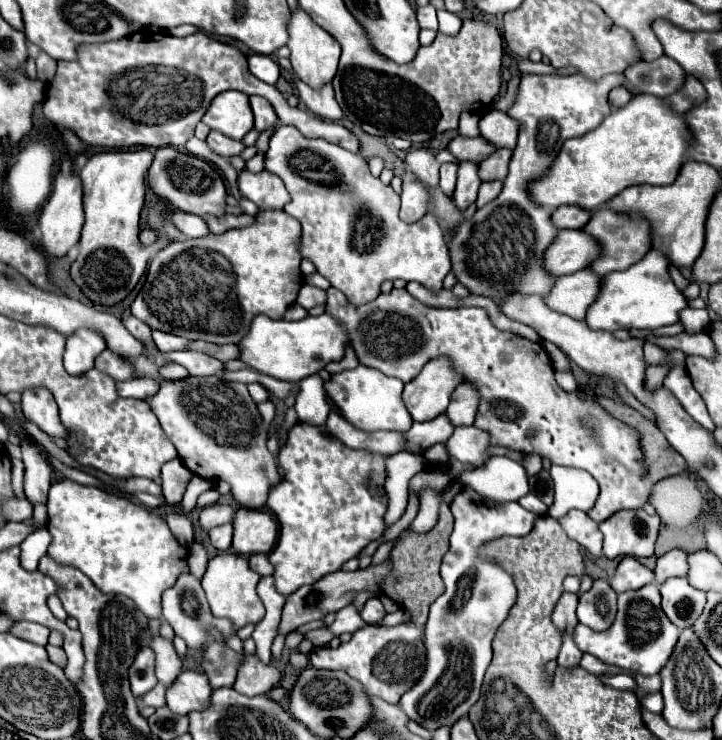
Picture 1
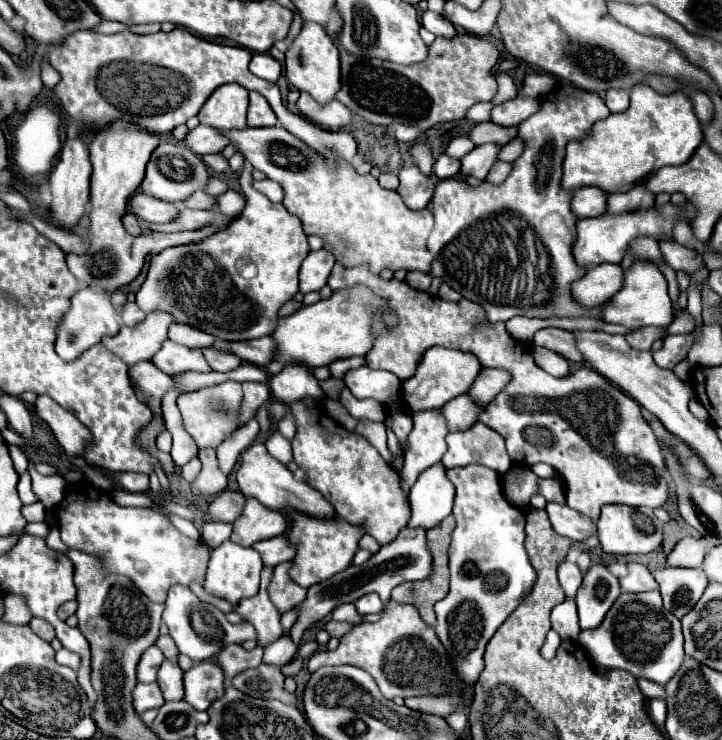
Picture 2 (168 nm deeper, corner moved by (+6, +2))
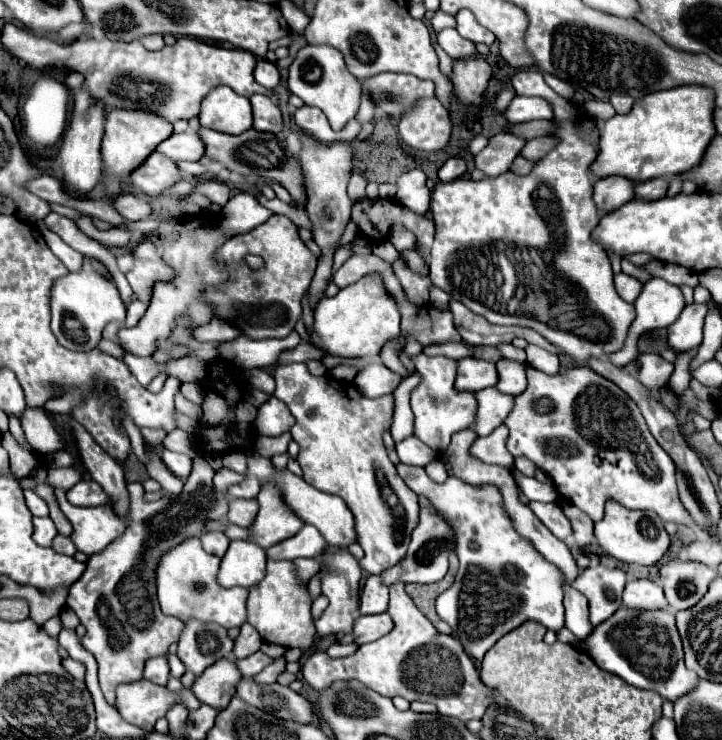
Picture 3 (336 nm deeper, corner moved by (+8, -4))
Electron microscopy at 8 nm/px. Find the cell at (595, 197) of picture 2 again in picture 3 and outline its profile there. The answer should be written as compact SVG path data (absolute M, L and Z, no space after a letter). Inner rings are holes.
M601 178L593 184L593 202L601 214L609 214L633 198L633 188L627 178Z

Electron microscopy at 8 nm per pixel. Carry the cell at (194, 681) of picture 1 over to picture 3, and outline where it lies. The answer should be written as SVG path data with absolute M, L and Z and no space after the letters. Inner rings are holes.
M225 658L209 666L201 676L195 678L191 690L201 704L207 704L215 710L221 710L229 704L235 694L235 686L241 680L241 674L233 660Z

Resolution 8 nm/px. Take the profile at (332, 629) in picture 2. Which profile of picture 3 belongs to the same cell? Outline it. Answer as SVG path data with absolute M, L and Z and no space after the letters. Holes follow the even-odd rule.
M387 612L375 614L375 616L357 616L351 636L353 636L353 642L361 646L385 636L391 628L393 628L393 620Z

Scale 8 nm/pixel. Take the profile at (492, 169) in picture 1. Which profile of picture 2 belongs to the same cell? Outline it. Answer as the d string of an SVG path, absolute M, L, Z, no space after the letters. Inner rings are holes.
M515 138L511 140L511 144L505 144L499 152L499 160L507 160L507 162L515 162L523 152L523 140Z

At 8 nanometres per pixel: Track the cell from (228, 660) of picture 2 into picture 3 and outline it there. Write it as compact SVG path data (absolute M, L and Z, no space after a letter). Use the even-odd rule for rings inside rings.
M255 652L251 654L249 658L243 658L243 660L235 660L239 672L243 678L253 678L255 674L259 674L267 664L271 662L269 656L265 656L263 652Z

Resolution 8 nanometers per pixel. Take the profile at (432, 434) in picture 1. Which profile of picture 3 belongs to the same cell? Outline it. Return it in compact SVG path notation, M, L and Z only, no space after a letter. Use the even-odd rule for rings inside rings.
M485 388L475 392L475 398L477 398L477 414L471 430L477 436L487 436L497 426L501 426L507 414L511 412L513 396L501 394L499 390L493 390L493 388Z

